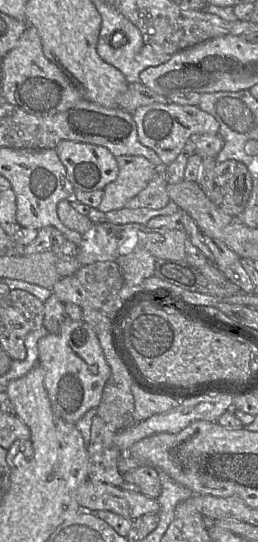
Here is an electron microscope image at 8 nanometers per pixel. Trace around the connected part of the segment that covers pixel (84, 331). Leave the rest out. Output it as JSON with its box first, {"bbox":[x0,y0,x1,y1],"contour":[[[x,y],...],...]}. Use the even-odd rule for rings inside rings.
{"bbox":[37,317,111,424],"contour":[[[66,317],[58,333],[49,333],[37,344],[39,364],[45,370],[44,386],[54,414],[71,424],[76,424],[84,414],[100,405],[104,387],[111,376],[99,339],[85,321]]]}

